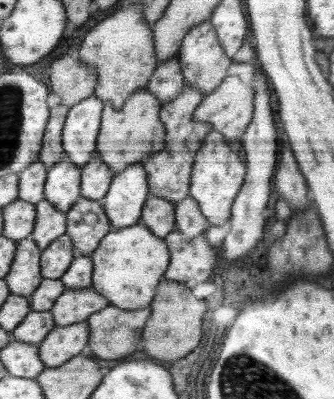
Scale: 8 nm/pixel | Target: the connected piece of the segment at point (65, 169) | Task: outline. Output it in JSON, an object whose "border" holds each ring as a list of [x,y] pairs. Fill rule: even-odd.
{"border":[[[65,155],[60,163],[48,170],[44,187],[45,200],[67,213],[69,208],[80,199],[80,177],[82,175],[83,167],[77,166]]]}

